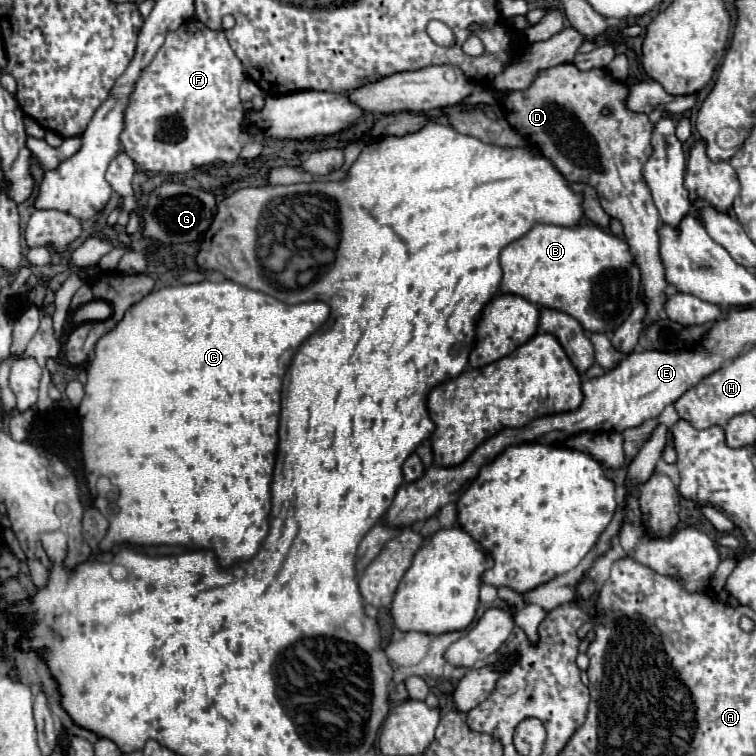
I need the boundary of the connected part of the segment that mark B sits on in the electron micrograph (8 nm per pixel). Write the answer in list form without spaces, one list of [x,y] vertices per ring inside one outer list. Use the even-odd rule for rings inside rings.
[[[536,224],[528,234],[510,242],[500,254],[502,266],[502,284],[500,292],[518,294],[538,306],[554,308],[576,318],[584,330],[588,332],[614,332],[632,312],[632,306],[638,302],[640,292],[640,272],[634,264],[634,258],[628,250],[626,240],[604,232],[598,226],[552,226],[552,224]]]

